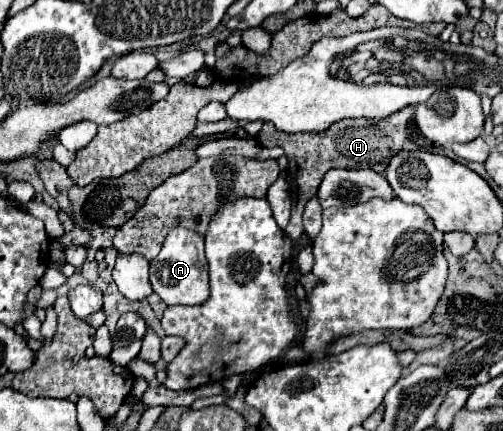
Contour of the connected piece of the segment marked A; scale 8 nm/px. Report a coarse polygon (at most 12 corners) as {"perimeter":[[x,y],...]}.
{"perimeter":[[173,230],[151,260],[151,286],[167,304],[203,304],[203,236]]}

